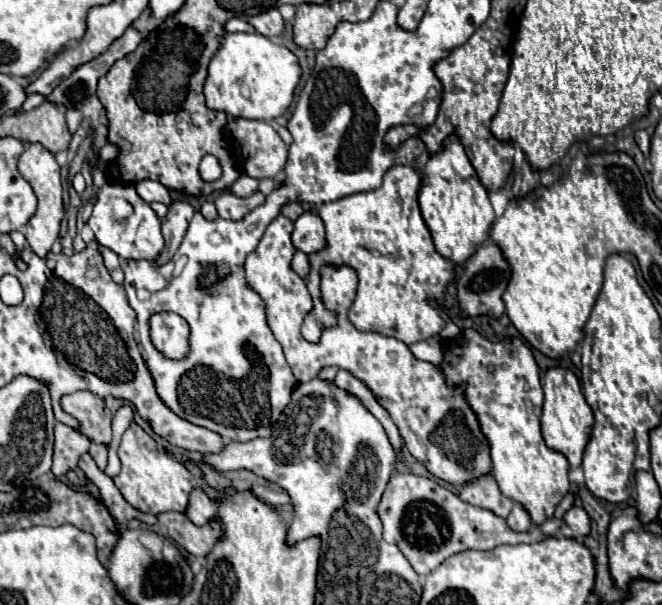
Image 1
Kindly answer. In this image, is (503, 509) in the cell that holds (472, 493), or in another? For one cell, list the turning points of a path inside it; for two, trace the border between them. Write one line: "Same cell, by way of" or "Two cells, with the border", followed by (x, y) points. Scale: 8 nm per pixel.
Same cell, by way of (488, 502)

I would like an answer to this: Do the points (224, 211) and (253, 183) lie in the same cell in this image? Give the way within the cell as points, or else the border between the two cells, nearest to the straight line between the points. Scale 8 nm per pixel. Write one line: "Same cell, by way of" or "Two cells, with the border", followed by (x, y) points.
Two cells, with the border (228, 191), (231, 192), (231, 194), (234, 194), (235, 196), (241, 198), (251, 196), (252, 193), (258, 191)

